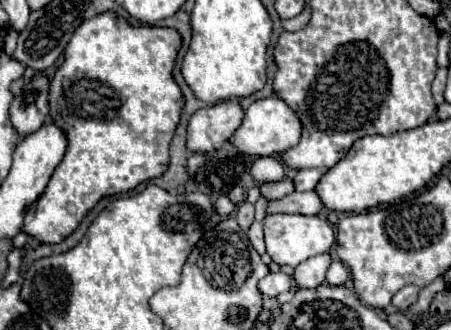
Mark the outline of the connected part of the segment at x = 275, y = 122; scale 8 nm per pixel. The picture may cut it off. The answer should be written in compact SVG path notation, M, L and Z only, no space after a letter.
M278 96L256 100L244 114L244 120L240 128L234 132L232 144L250 156L272 156L272 154L284 154L286 150L294 148L300 142L302 136L302 122L298 114Z

